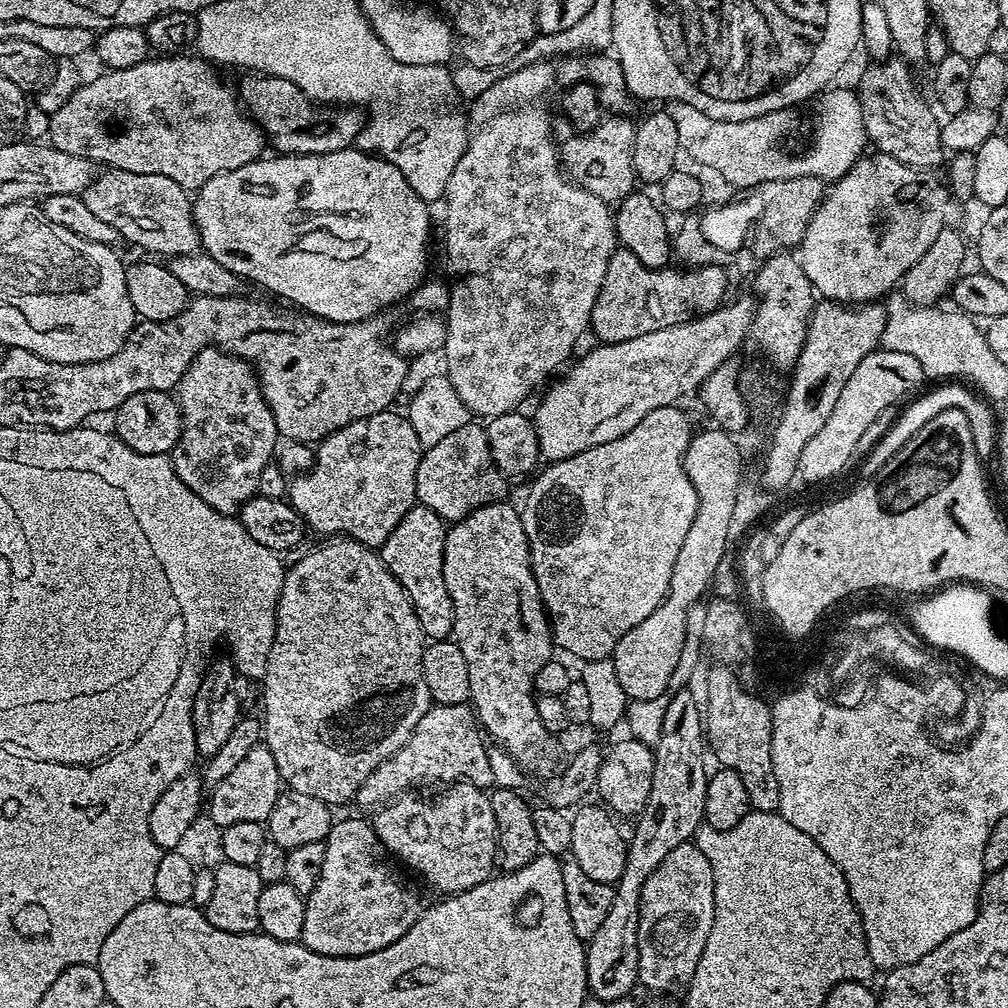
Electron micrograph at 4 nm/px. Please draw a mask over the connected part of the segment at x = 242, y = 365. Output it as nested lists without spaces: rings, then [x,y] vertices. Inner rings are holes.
[[[203,348],[182,374],[174,395],[180,405],[182,430],[170,453],[172,469],[206,506],[214,506],[214,510],[227,516],[239,513],[241,506],[257,495],[258,474],[262,474],[278,448],[274,414],[270,414],[266,398],[260,392],[255,368],[225,349]]]

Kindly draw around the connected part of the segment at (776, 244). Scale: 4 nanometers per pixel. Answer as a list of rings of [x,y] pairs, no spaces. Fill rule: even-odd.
[[[818,177],[767,181],[751,189],[752,197],[749,200],[733,206],[733,214],[740,216],[742,223],[752,224],[752,237],[748,240],[748,248],[757,256],[757,261],[763,262],[771,256],[788,254],[799,249],[806,234],[806,226],[810,226],[810,218],[824,199],[825,191],[825,181]]]

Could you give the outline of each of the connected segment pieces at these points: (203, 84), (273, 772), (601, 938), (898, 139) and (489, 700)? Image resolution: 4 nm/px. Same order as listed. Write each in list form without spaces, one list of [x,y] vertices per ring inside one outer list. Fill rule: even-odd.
[[[156,54],[138,62],[138,66],[104,70],[93,80],[85,79],[80,88],[47,117],[47,143],[66,154],[91,160],[96,166],[134,174],[166,174],[166,178],[174,178],[178,186],[189,190],[198,190],[210,182],[214,174],[238,170],[238,166],[261,159],[265,155],[266,137],[242,107],[237,93],[220,85],[217,69],[203,56],[184,55],[188,54]]]
[[[257,746],[238,762],[235,770],[230,770],[226,778],[218,781],[211,789],[206,800],[206,816],[217,824],[217,829],[234,826],[234,822],[267,821],[270,810],[274,810],[274,802],[278,802],[282,791],[282,781],[278,774],[278,762],[274,762],[274,754],[270,754],[267,746]]]
[[[676,692],[664,705],[662,730],[658,742],[654,745],[654,778],[650,784],[650,794],[646,798],[642,811],[635,817],[636,829],[627,841],[625,869],[621,877],[614,883],[614,906],[610,906],[602,926],[586,942],[588,961],[586,974],[588,975],[588,991],[597,1000],[622,1000],[629,995],[632,987],[637,987],[638,974],[638,922],[640,921],[640,903],[642,902],[642,888],[650,874],[662,866],[666,854],[674,850],[674,846],[689,843],[695,837],[700,825],[705,823],[706,786],[710,775],[710,768],[704,765],[706,756],[706,724],[702,719],[702,708],[696,705],[696,700],[688,692]]]
[[[889,58],[869,65],[858,85],[867,143],[876,147],[873,149],[877,153],[898,158],[898,162],[911,168],[936,170],[940,163],[941,167],[946,160],[946,149],[940,141],[941,121],[928,109],[908,61]]]
[[[501,502],[482,506],[478,510],[471,512],[469,516],[463,516],[462,519],[455,521],[444,533],[444,562],[442,564],[442,572],[446,578],[446,590],[450,590],[450,602],[454,602],[452,636],[466,658],[466,667],[469,671],[470,704],[476,713],[476,719],[481,729],[487,735],[489,732],[494,738],[492,740],[513,758],[542,755],[548,748],[550,734],[546,730],[546,726],[542,726],[542,721],[538,719],[534,689],[536,687],[536,676],[542,670],[542,666],[546,666],[546,662],[553,659],[554,641],[552,639],[552,626],[548,619],[548,613],[544,610],[544,603],[538,590],[538,582],[532,573],[532,555],[528,549],[528,539],[526,538],[526,530],[524,529],[523,515],[517,509],[515,512],[508,505],[508,502]]]

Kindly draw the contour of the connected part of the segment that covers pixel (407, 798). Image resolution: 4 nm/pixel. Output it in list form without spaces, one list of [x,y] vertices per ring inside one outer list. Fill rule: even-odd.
[[[470,780],[451,783],[444,792],[428,799],[416,792],[407,792],[391,803],[378,808],[370,823],[378,834],[385,851],[402,860],[408,867],[418,872],[434,889],[443,895],[456,895],[491,879],[498,862],[496,840],[496,819],[493,804],[487,791],[482,792]]]

